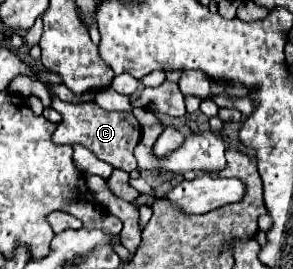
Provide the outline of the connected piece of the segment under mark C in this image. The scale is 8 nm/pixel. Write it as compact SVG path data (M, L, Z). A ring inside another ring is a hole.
M51 95L51 107L61 113L61 121L53 133L55 143L69 143L69 145L83 145L93 151L101 161L131 173L137 169L137 161L133 157L135 145L141 141L141 125L133 113L125 111L105 111L97 103L65 103L57 95Z

